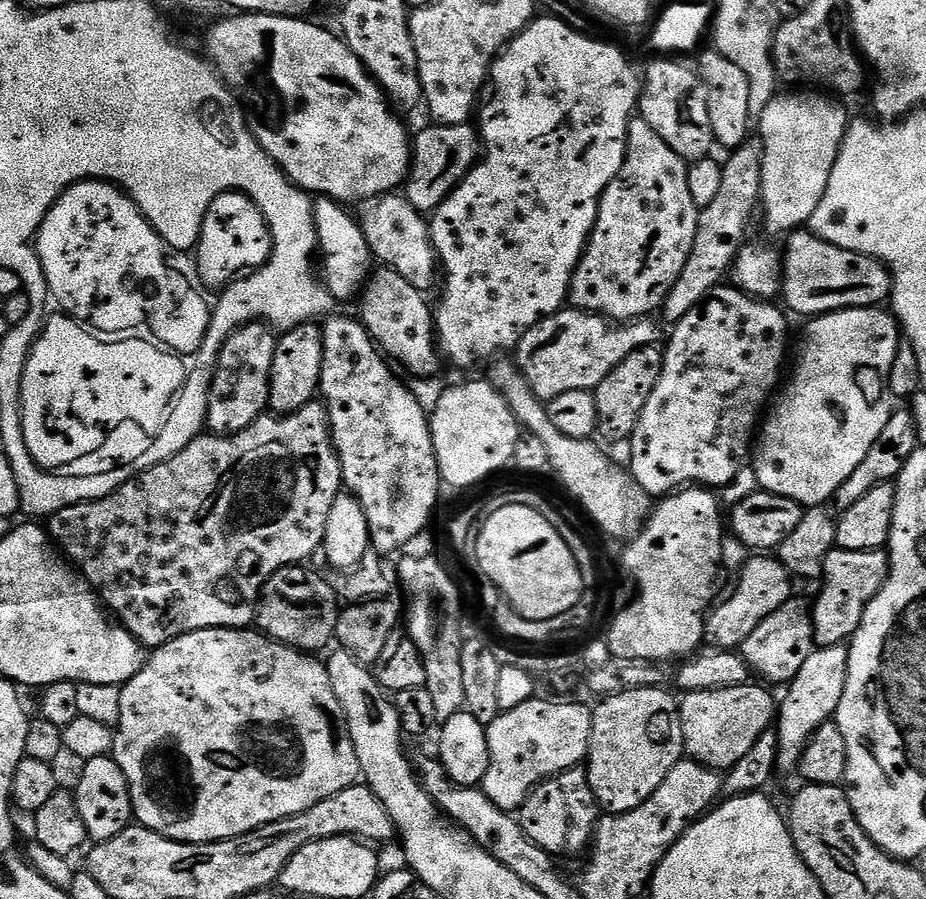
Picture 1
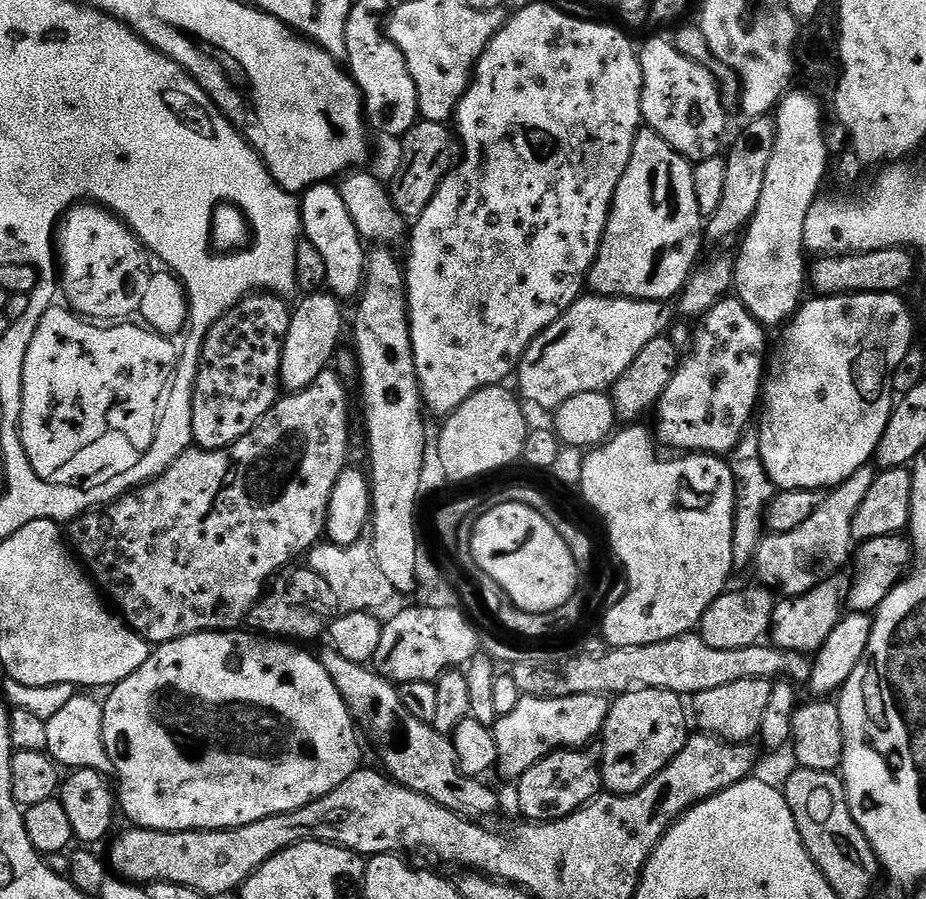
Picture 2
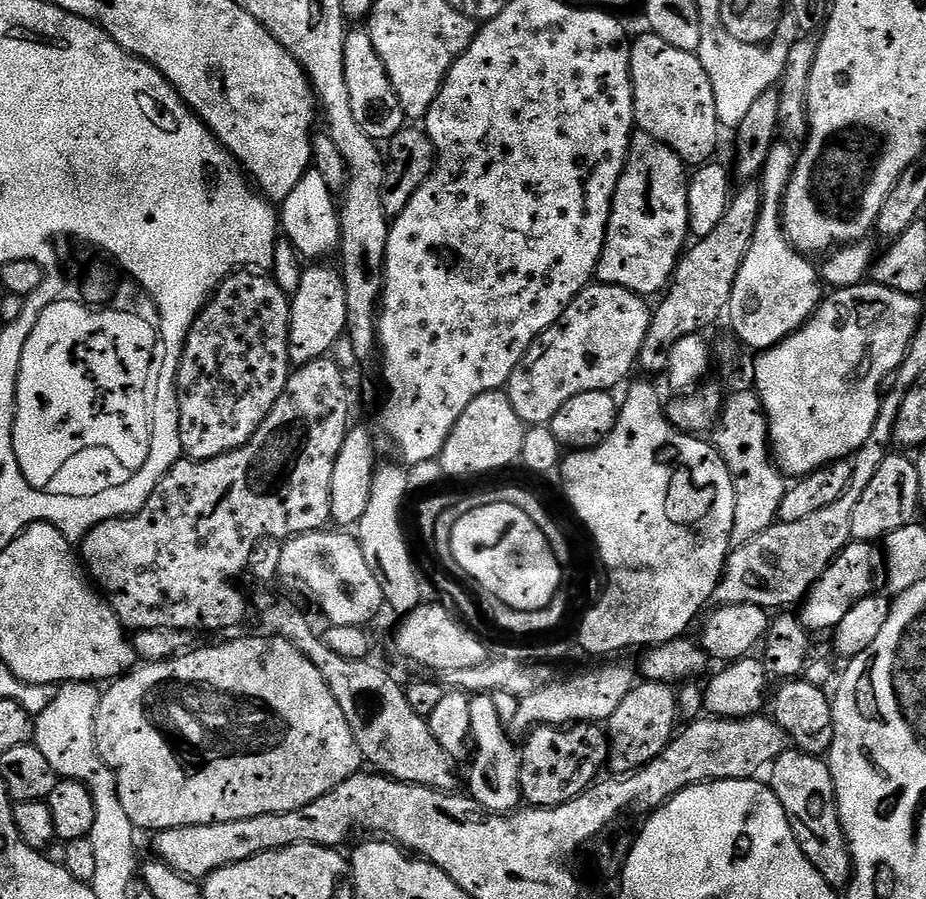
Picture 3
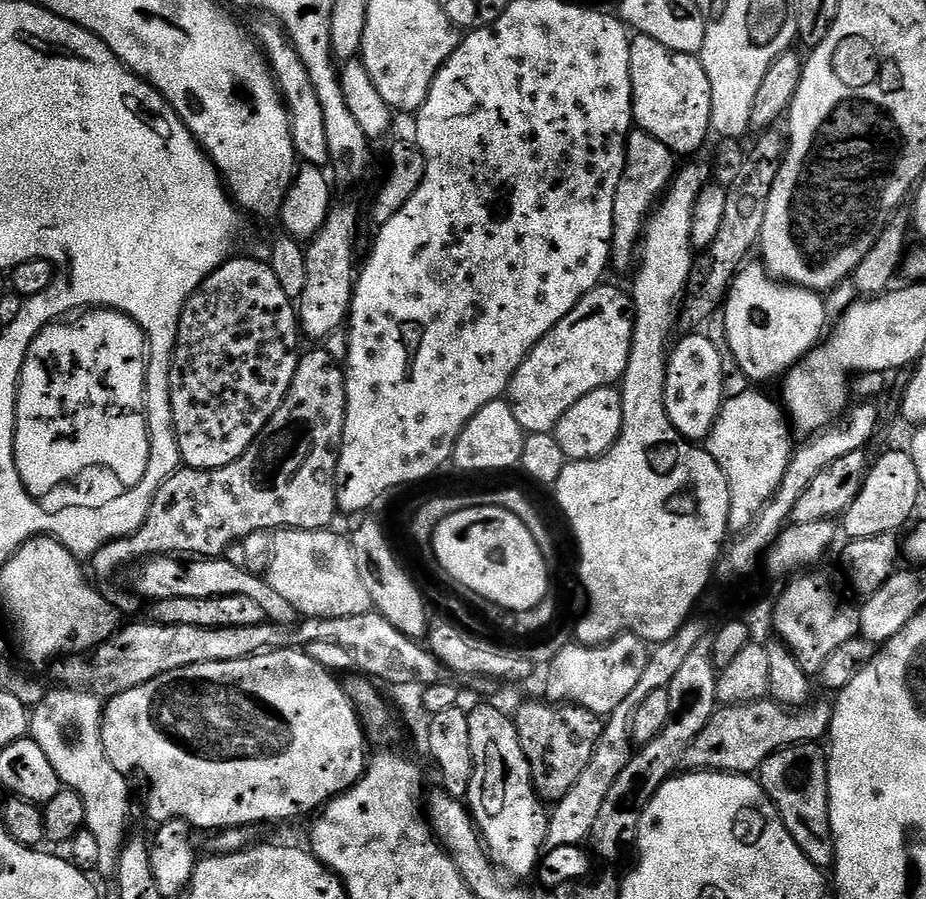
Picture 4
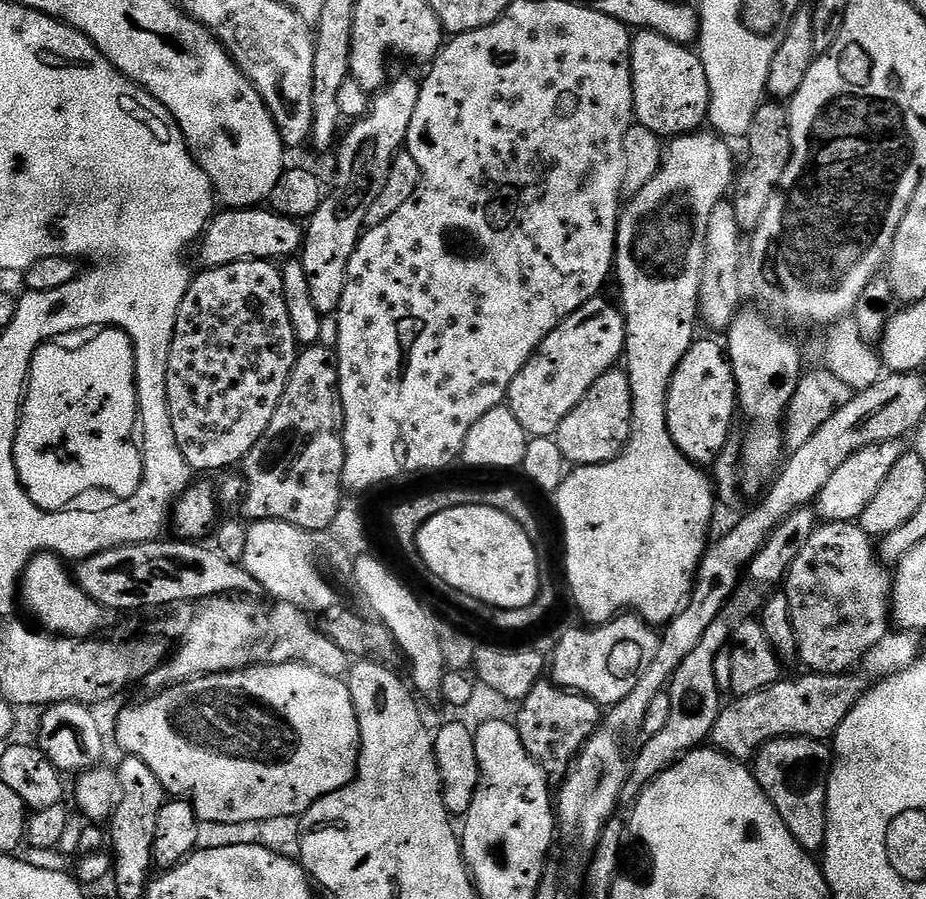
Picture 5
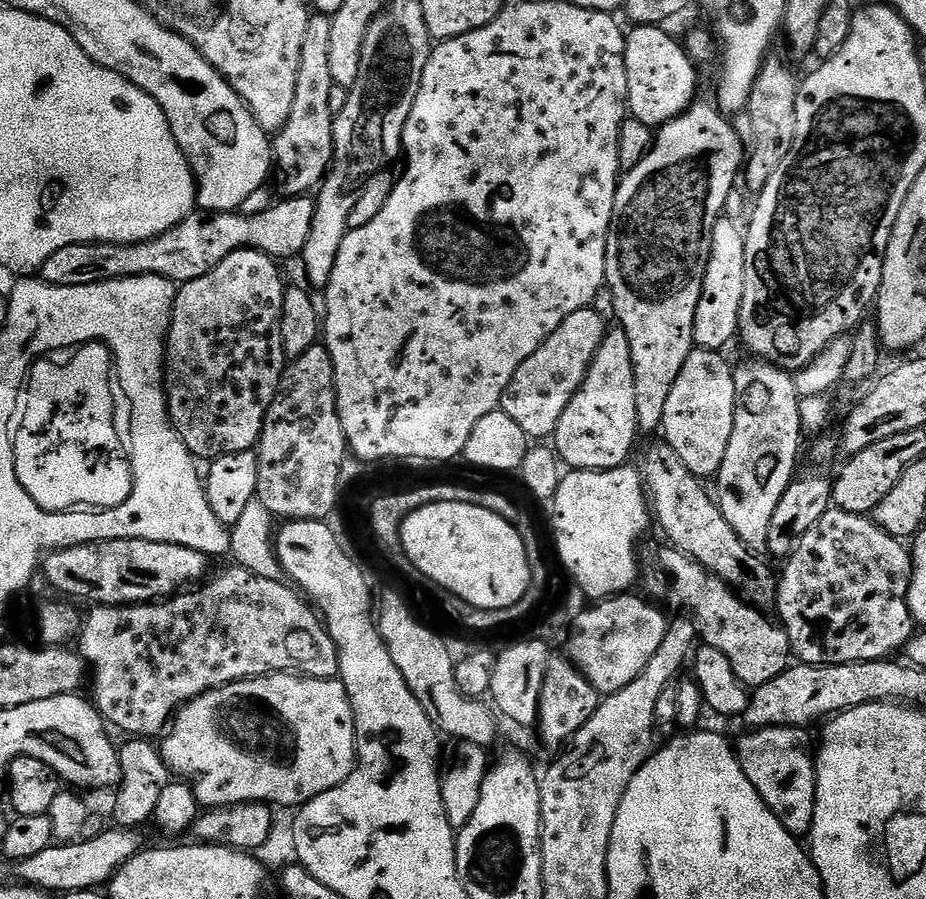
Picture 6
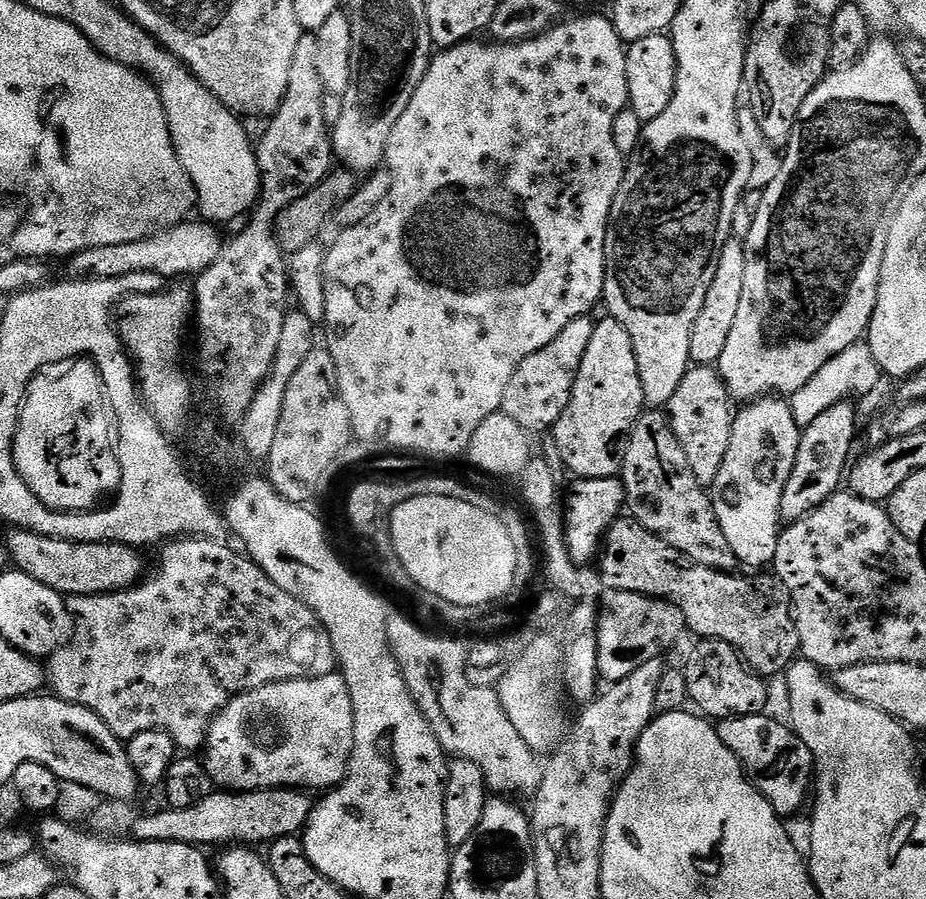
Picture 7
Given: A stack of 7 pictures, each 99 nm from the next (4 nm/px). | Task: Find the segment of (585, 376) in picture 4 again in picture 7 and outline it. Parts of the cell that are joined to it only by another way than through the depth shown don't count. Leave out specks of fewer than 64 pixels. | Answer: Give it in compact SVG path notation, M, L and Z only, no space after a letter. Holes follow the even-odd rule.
M588 316L578 317L561 330L558 338L554 338L554 342L527 356L514 370L500 407L507 416L514 418L514 422L518 422L518 426L522 426L525 432L535 434L543 428L544 431L551 429L562 414L564 403L572 393L582 354L585 353L586 346L590 342L592 325L593 321Z

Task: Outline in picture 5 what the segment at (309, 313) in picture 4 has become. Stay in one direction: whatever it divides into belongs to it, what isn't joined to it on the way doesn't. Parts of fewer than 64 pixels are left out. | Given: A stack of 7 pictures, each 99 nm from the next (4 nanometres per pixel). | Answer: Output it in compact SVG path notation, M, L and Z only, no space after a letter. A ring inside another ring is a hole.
M412 76L389 79L371 97L368 111L349 127L352 129L348 133L343 133L339 141L340 153L336 156L336 177L332 180L332 189L321 195L320 205L307 221L304 243L298 253L309 283L310 299L321 314L335 313L341 301L342 286L346 286L346 266L350 266L356 243L365 231L366 210L382 186L386 186L392 161L408 139L414 106L418 106L420 86L421 81Z

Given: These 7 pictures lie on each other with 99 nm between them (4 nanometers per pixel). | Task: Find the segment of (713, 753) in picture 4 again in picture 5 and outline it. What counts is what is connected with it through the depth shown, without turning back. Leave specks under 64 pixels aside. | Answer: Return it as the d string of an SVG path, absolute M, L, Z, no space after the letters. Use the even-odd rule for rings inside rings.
M856 674L804 675L808 676L796 676L793 680L781 678L766 690L758 690L749 696L737 696L731 701L733 704L725 703L714 722L714 730L710 737L711 747L715 748L717 752L724 752L733 760L744 762L755 757L761 746L770 743L771 740L778 740L781 736L805 736L821 742L835 737L838 726L844 721L846 714L850 714L850 710L864 695L866 691L865 677L863 675L860 675L861 677L852 676Z

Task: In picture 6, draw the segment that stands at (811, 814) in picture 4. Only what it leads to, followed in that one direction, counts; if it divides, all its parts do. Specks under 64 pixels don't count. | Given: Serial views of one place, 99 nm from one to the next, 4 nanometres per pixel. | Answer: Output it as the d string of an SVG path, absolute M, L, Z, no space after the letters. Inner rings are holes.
M757 728L745 731L740 741L735 741L734 751L740 759L746 778L758 790L758 794L770 806L772 813L786 826L790 835L804 838L812 831L814 806L816 805L816 762L814 759L814 740L808 737L808 728Z

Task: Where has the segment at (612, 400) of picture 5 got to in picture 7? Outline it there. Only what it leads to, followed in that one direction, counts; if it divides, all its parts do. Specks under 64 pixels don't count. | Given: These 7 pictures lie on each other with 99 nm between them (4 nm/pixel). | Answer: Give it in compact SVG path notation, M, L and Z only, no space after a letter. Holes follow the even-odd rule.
M603 319L592 325L590 342L576 370L570 398L550 429L561 462L573 472L573 477L586 480L607 480L617 475L616 439L628 436L645 407L644 384L638 374L630 334L618 321Z

